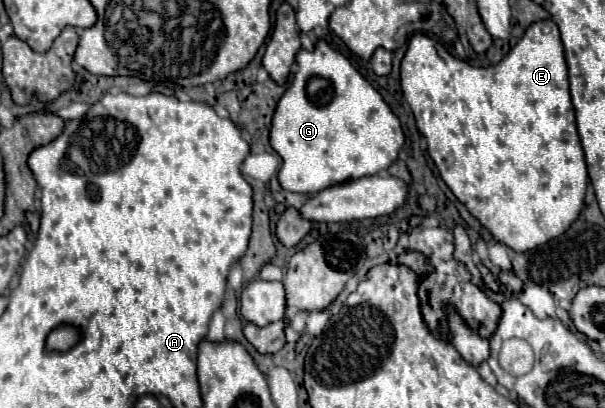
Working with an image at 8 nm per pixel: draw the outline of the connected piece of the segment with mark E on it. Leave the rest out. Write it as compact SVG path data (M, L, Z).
M539 20L539 22L531 24L525 30L523 38L515 44L515 48L497 66L489 66L489 68L469 66L467 62L453 58L447 52L447 48L443 44L439 44L435 38L429 38L427 34L415 34L411 38L407 54L401 62L401 88L403 88L403 98L407 100L407 104L413 110L419 132L427 138L427 152L433 158L435 166L439 168L441 178L451 188L451 192L469 208L469 212L493 234L493 238L497 242L513 248L515 252L525 252L525 250L537 248L537 246L561 236L577 220L577 216L581 214L581 208L583 208L589 176L587 176L587 164L585 164L581 140L579 140L577 126L575 126L575 110L573 110L573 102L571 102L571 94L569 94L569 78L567 78L567 64L565 64L565 56L563 56L563 44L559 38L559 28L553 20Z

